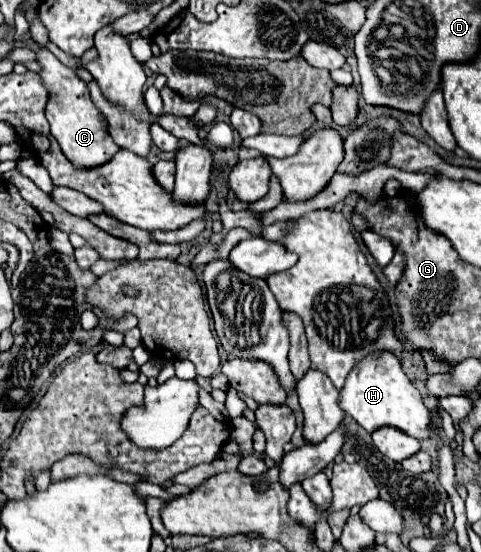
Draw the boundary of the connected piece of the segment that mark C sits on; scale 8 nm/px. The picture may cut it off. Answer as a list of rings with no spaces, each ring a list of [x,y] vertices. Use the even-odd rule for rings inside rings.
[[[31,37],[25,39],[25,43],[29,49],[33,49],[37,53],[37,61],[43,65],[41,79],[49,91],[45,115],[51,125],[51,135],[57,139],[63,155],[77,169],[101,167],[101,163],[107,163],[107,159],[111,159],[119,151],[119,147],[117,147],[117,143],[113,143],[113,137],[107,131],[107,123],[105,123],[103,115],[93,105],[87,83],[79,79],[75,69],[65,67],[53,53],[49,53],[47,49],[43,49],[35,41],[31,41]]]

